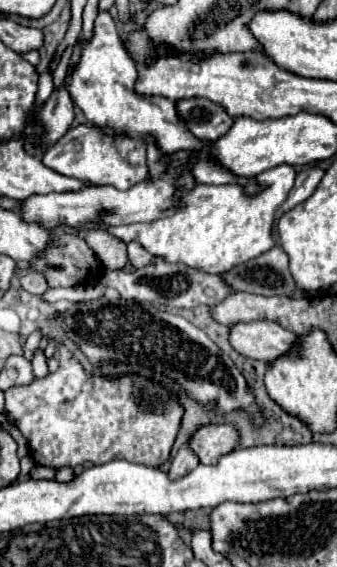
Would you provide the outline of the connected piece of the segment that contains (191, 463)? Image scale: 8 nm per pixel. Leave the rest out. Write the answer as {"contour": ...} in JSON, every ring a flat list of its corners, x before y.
{"contour":[[183,444,177,456,173,458,167,474,171,474,171,478,183,478,183,474,189,474,197,464,199,464,199,458,191,452,189,444]]}

